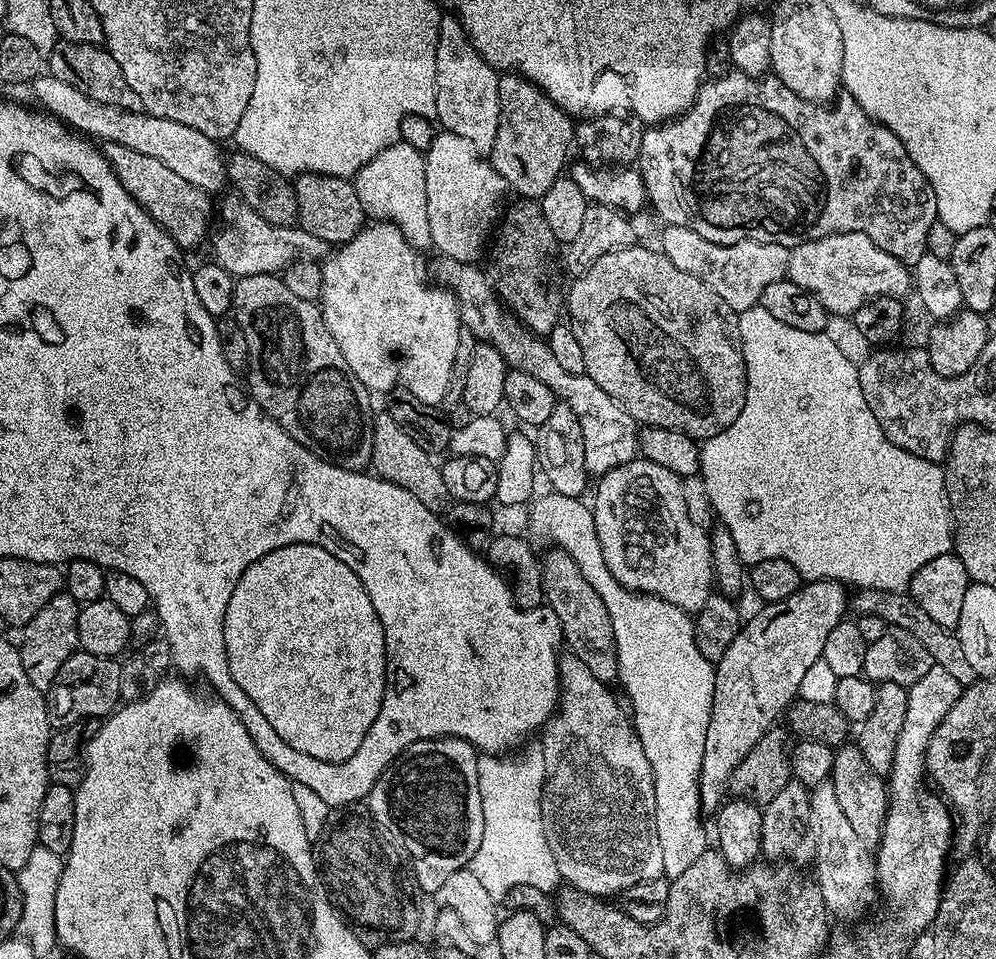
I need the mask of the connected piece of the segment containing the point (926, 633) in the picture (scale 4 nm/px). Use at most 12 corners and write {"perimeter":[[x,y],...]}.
{"perimeter":[[862,588],[856,616],[914,634],[960,685],[978,680],[955,631],[938,626],[911,595]]}

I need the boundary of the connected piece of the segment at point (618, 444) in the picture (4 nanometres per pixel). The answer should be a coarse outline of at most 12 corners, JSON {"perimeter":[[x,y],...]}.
{"perimeter":[[441,259],[463,327],[578,418],[589,477],[637,459],[640,428],[502,303],[476,264]]}

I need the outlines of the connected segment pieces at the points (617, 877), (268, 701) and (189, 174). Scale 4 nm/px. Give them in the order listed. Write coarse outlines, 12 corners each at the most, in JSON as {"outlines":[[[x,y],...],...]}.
{"outlines":[[[561,655],[542,822],[561,881],[664,876],[629,713]],[[272,544],[222,607],[284,748],[356,760],[392,664],[356,564]],[[41,74],[32,96],[85,137],[158,158],[204,192],[226,184],[221,145]]]}

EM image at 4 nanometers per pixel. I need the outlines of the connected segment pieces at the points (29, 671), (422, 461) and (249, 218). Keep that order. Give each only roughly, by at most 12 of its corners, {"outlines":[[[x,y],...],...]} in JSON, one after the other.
{"outlines":[[[57,592],[18,640],[22,670],[47,693],[80,648],[81,605]],[[387,410],[375,413],[371,467],[443,513],[450,497],[433,453]],[[236,194],[211,233],[211,259],[233,278],[320,262],[328,240],[271,225]]]}

